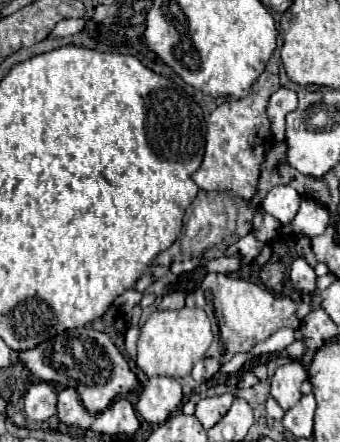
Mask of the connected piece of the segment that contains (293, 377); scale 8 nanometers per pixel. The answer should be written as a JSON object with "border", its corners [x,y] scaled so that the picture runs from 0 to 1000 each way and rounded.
{"border":[[[853,817],[812,835],[800,867],[794,867],[794,894],[818,907],[818,916],[847,930],[882,907],[882,871],[900,857],[900,839],[882,817]]]}

